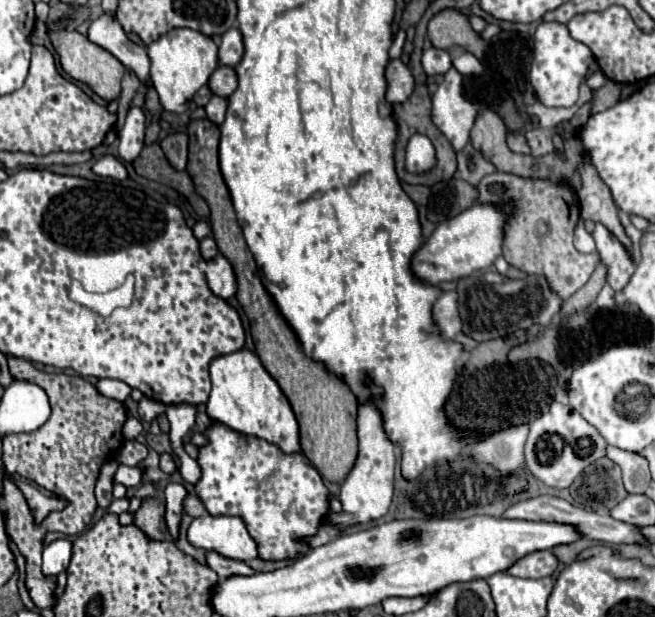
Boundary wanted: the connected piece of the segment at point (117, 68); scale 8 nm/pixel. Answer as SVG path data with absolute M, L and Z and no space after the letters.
M53 31L49 33L53 47L59 55L59 63L63 67L65 73L69 73L73 79L87 83L99 97L107 99L107 101L115 101L121 93L121 77L127 71L121 61L117 57L113 57L109 51L105 51L103 47L91 43L85 35L77 33L77 31Z

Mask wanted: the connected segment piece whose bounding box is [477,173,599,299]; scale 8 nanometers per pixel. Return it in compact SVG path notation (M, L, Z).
M491 173L481 179L477 189L477 203L505 205L505 201L509 199L517 201L517 207L505 205L505 209L513 213L505 227L503 247L503 257L509 265L525 273L545 275L549 279L549 285L561 295L561 299L569 299L589 281L591 273L599 265L599 253L593 251L585 255L573 247L573 231L579 221L579 199L565 181L557 183L551 179L525 179L513 173Z

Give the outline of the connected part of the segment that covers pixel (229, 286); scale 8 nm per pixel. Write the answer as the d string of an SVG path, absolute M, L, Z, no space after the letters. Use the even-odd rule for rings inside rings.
M217 255L217 259L211 259L207 263L207 283L209 289L221 299L229 299L235 295L237 289L235 273L223 255Z

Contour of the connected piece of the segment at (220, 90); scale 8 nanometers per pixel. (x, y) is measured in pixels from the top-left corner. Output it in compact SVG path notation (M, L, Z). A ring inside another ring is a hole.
M219 65L213 75L209 77L209 89L213 95L219 95L219 97L229 97L235 89L237 89L237 75L235 75L235 69L233 67L225 67L225 65Z

